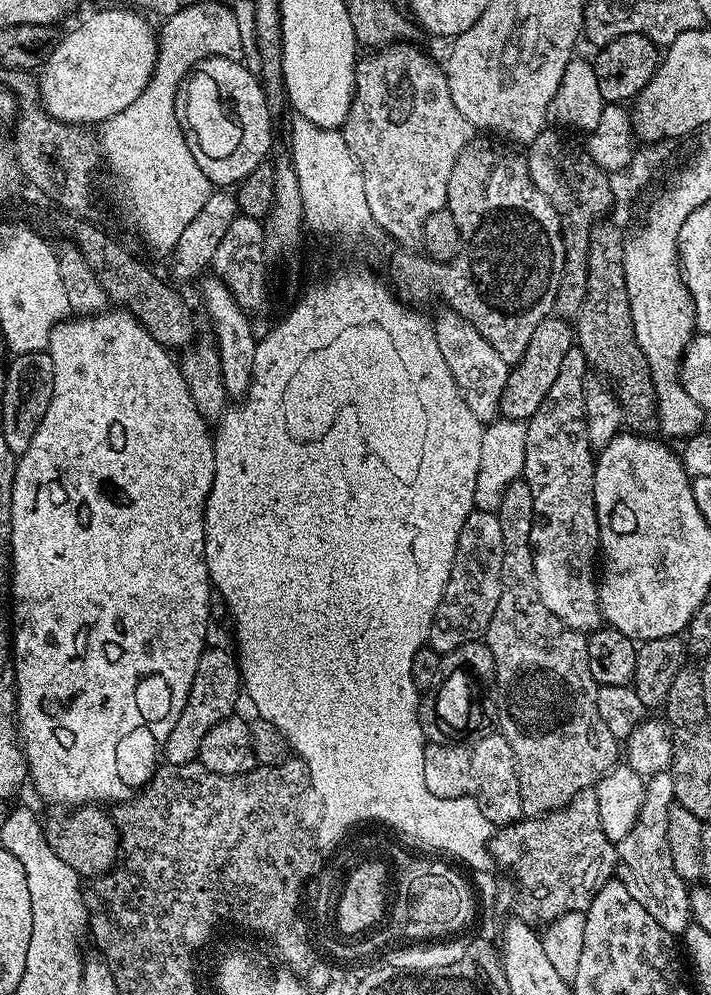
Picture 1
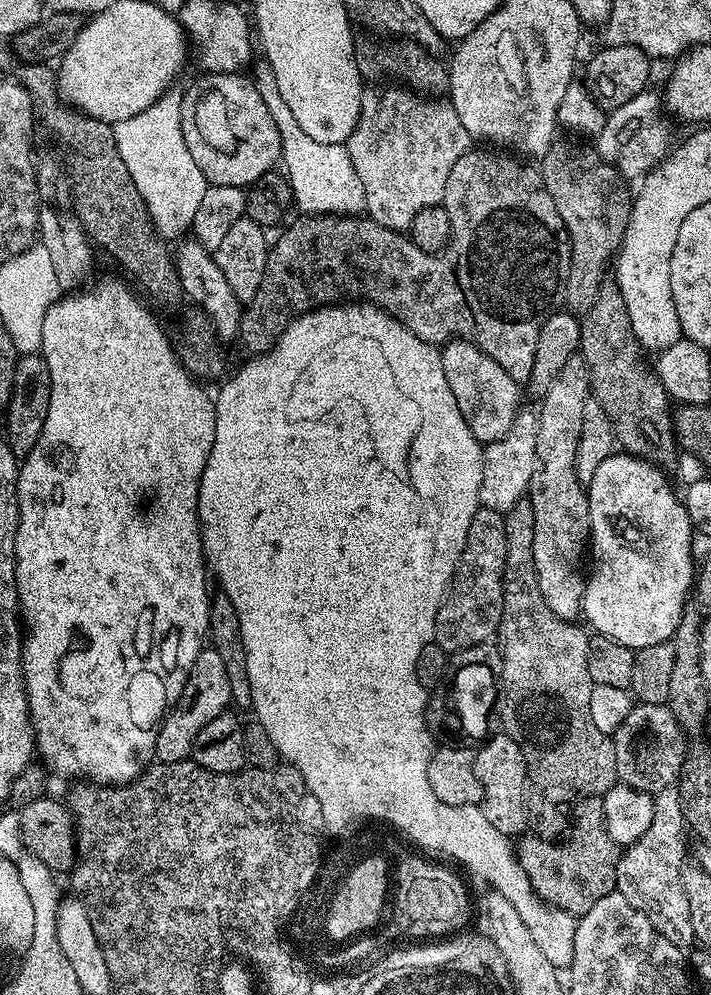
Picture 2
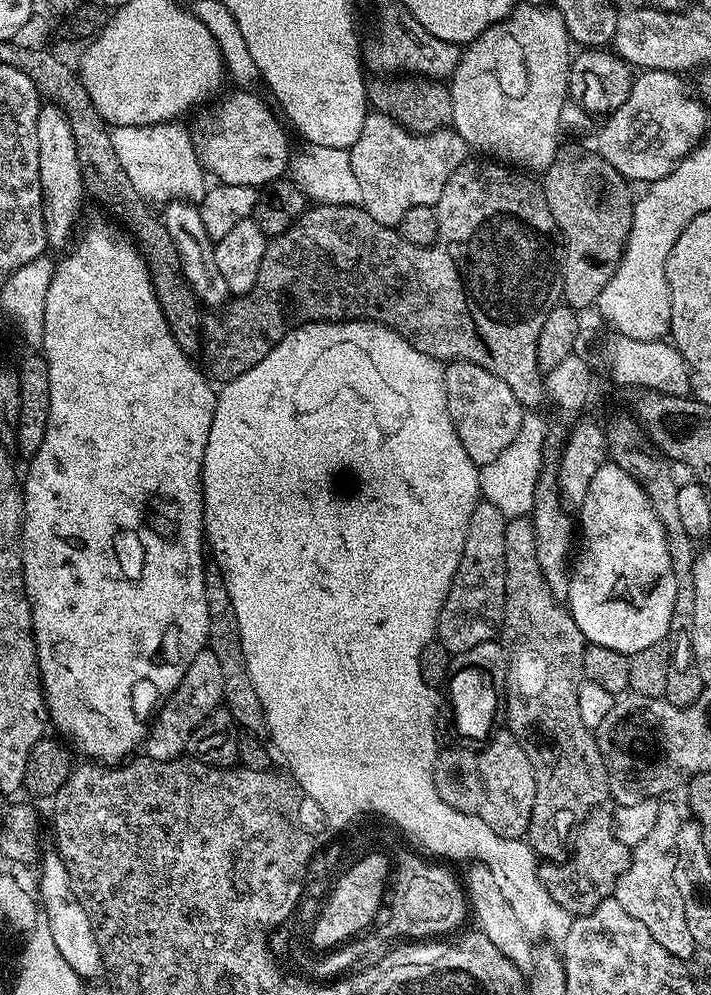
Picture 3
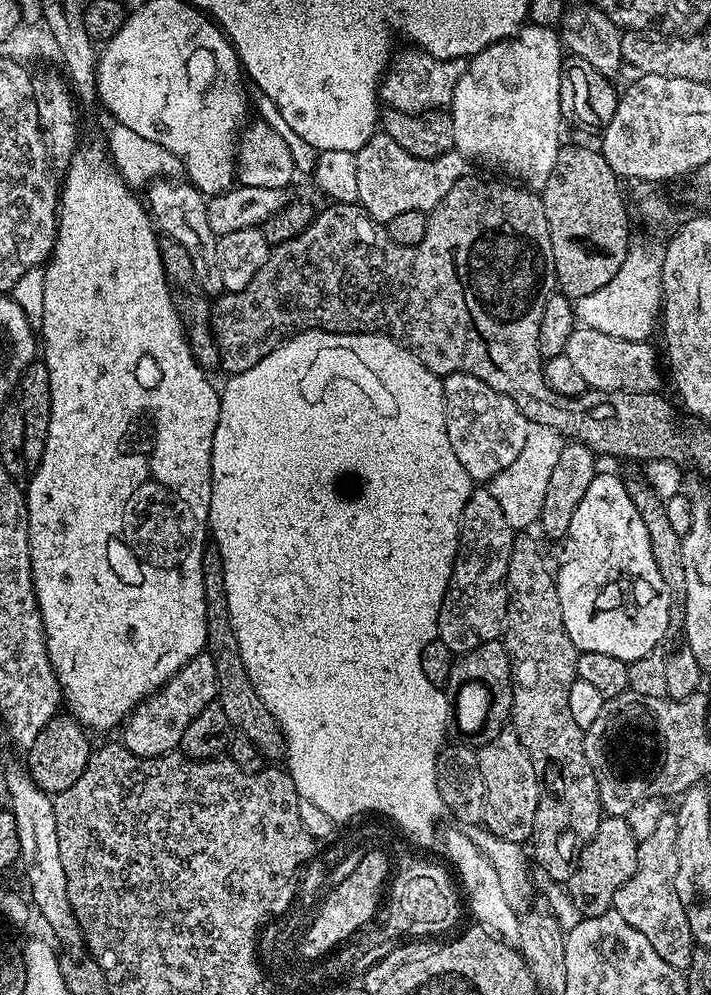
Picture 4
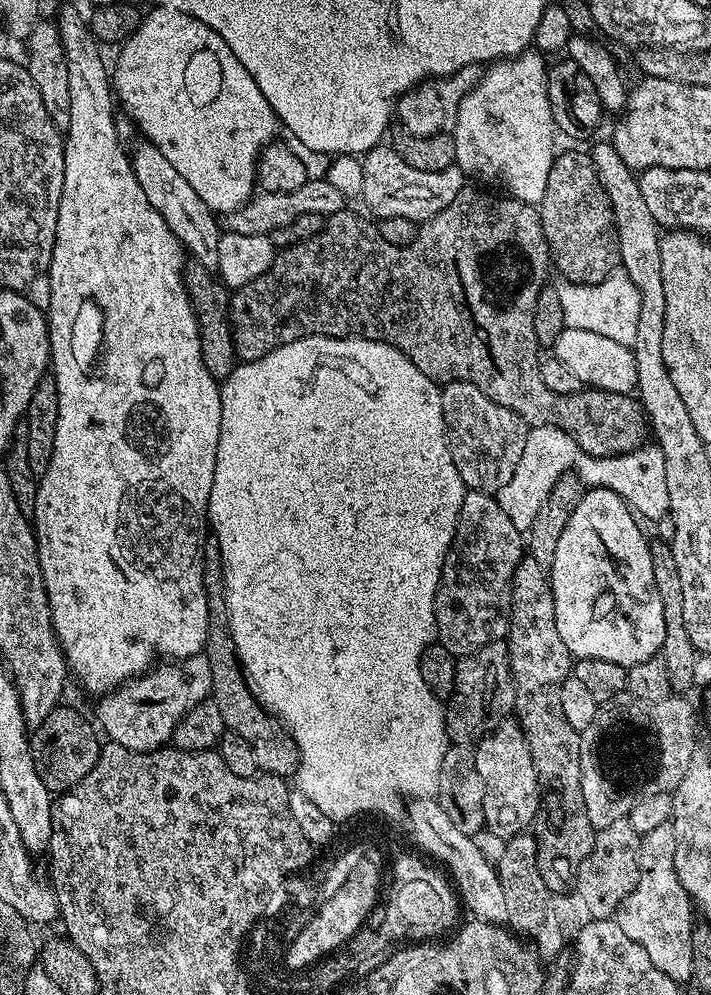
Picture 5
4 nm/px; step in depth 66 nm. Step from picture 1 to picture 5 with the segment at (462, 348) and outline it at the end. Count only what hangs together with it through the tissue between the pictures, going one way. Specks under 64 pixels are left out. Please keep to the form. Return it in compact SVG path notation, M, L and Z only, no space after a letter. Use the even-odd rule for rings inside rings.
M455 380L443 385L440 390L444 429L448 431L448 449L454 466L462 478L465 489L474 492L495 492L514 474L518 458L522 458L522 446L526 446L529 425L518 414L498 406L478 386Z

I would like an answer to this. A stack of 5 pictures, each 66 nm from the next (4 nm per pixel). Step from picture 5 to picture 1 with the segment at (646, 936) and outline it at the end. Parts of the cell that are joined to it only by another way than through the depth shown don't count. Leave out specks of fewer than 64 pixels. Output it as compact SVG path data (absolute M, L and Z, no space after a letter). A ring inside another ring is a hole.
M671 771L647 777L638 822L634 822L634 830L630 830L630 834L616 844L616 855L619 863L623 867L625 864L632 875L623 877L632 897L642 902L650 916L672 937L680 938L689 924L693 923L693 918L688 897L689 885L678 874L678 870L674 870L674 858L670 858L670 810L676 803Z

